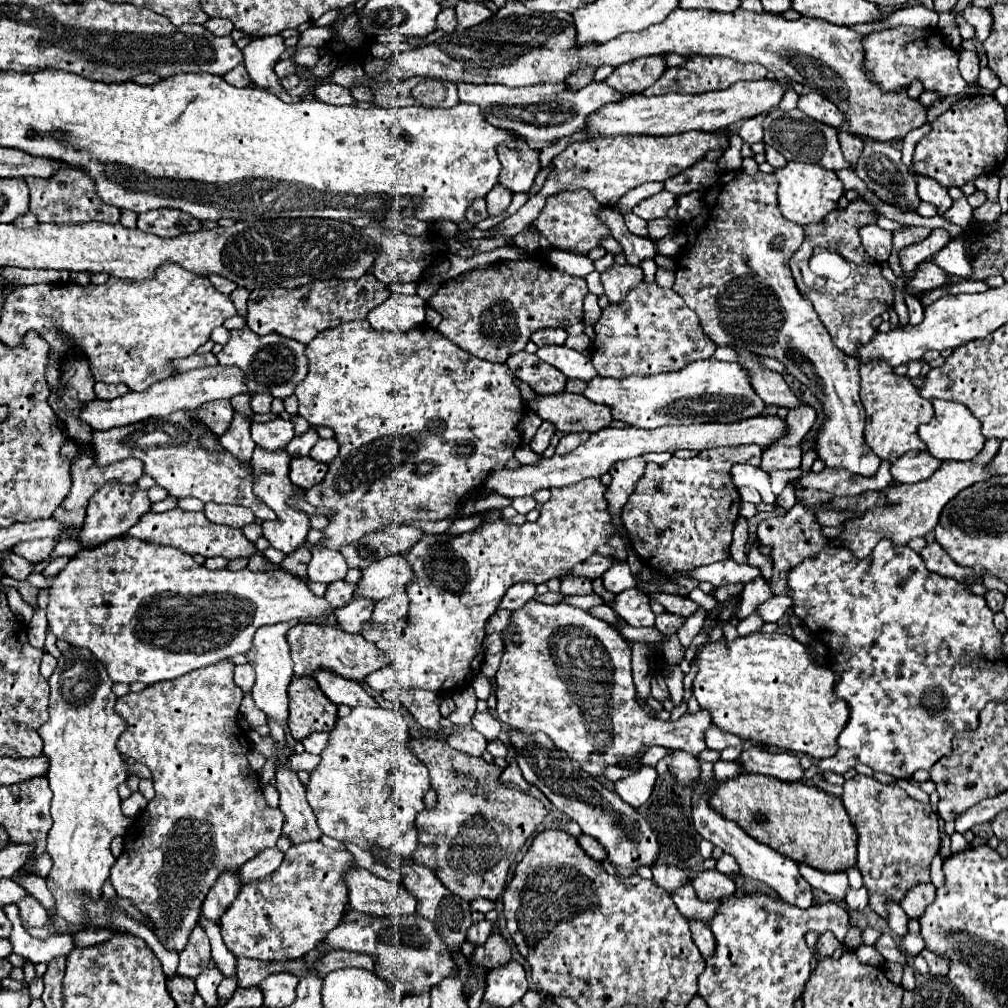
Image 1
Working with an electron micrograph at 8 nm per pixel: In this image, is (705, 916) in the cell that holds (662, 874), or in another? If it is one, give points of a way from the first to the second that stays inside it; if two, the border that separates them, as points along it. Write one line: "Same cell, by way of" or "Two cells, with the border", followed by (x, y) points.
Two cells, with the border (671, 894), (674, 892), (678, 892), (678, 890), (681, 887), (684, 887), (688, 882), (690, 882)

